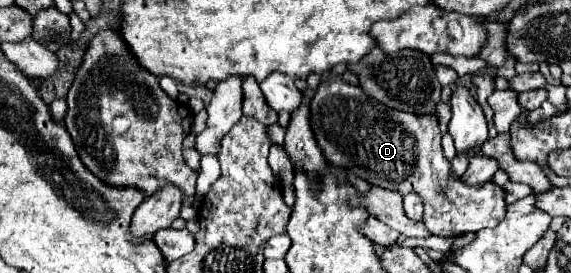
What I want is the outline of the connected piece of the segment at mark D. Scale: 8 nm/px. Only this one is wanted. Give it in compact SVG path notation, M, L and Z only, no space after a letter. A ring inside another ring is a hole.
M325 76L311 98L311 126L327 162L347 168L351 174L373 186L395 190L403 196L409 192L419 194L424 204L423 223L432 235L455 238L467 232L495 228L507 216L507 192L501 186L491 180L483 184L469 184L463 178L453 178L451 160L443 154L439 120L435 114L409 114L387 108L385 104L369 98L359 86L343 82L341 76Z

